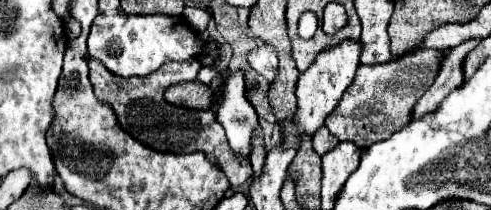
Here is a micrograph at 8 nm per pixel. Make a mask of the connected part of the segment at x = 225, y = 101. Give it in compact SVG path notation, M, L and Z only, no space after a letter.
M237 72L235 76L229 76L227 86L219 94L221 104L213 106L219 122L227 132L227 140L239 158L251 156L251 134L259 126L257 114L247 102L245 94L247 90L243 74Z

